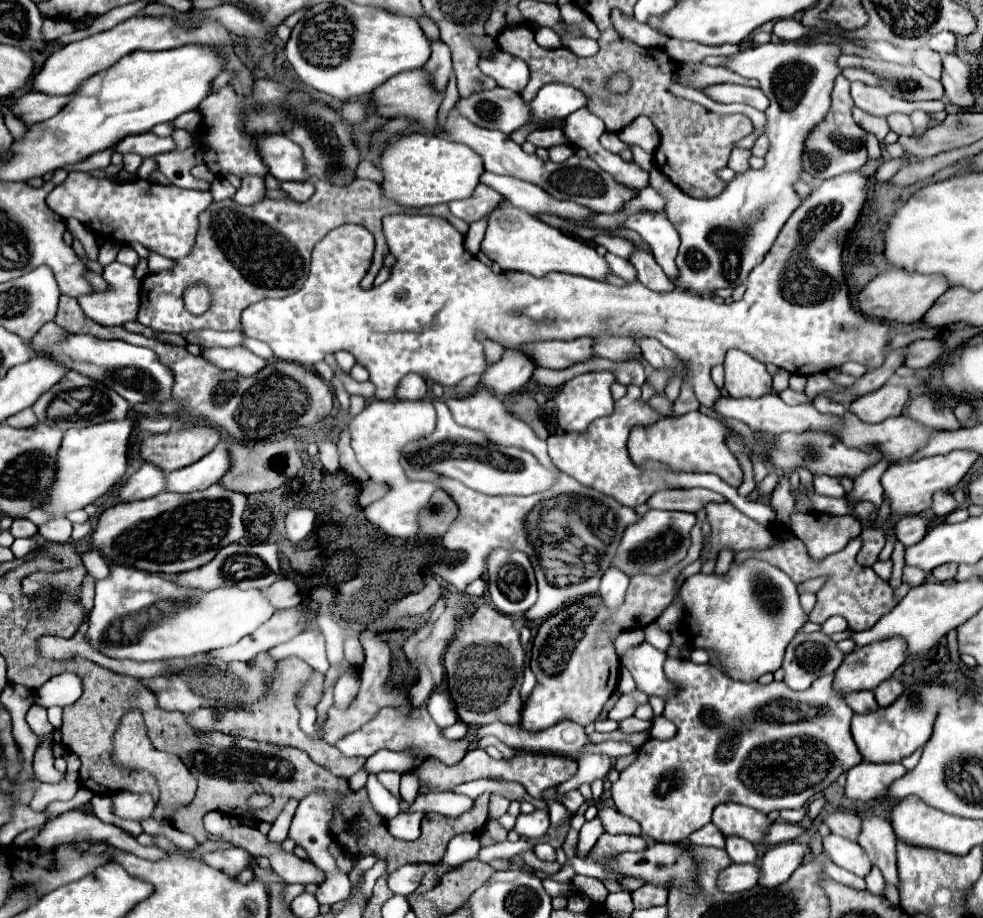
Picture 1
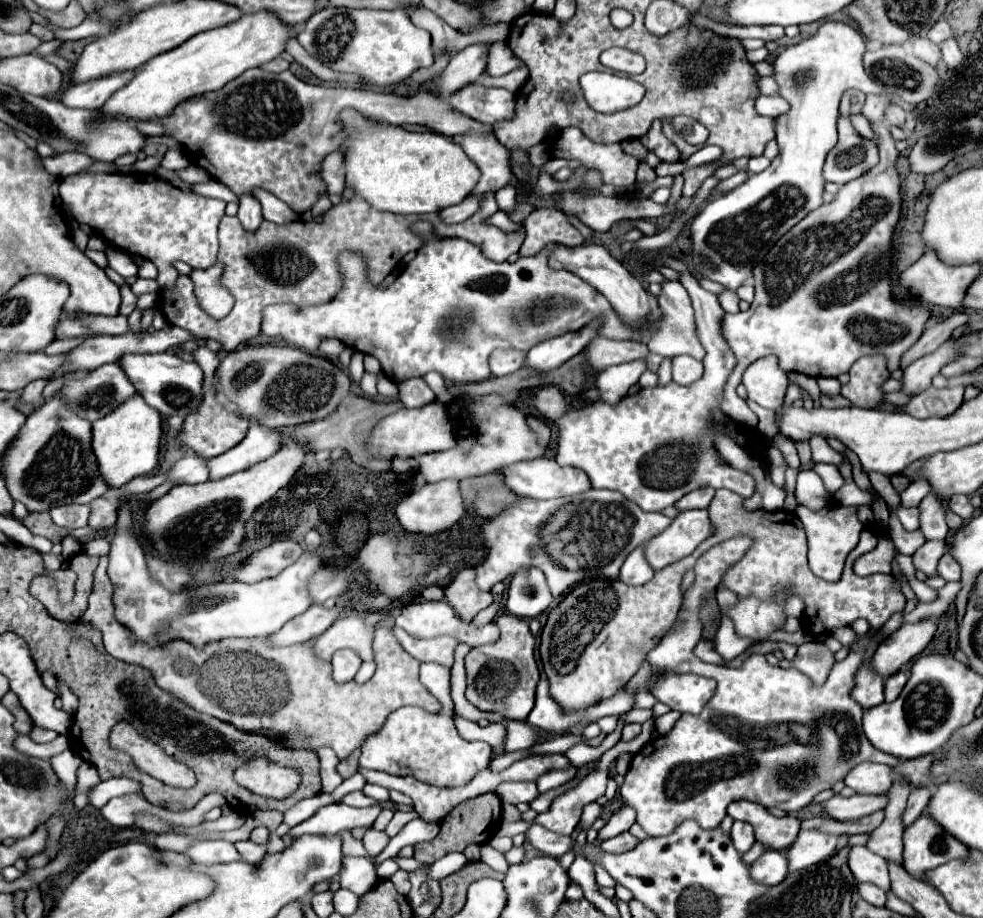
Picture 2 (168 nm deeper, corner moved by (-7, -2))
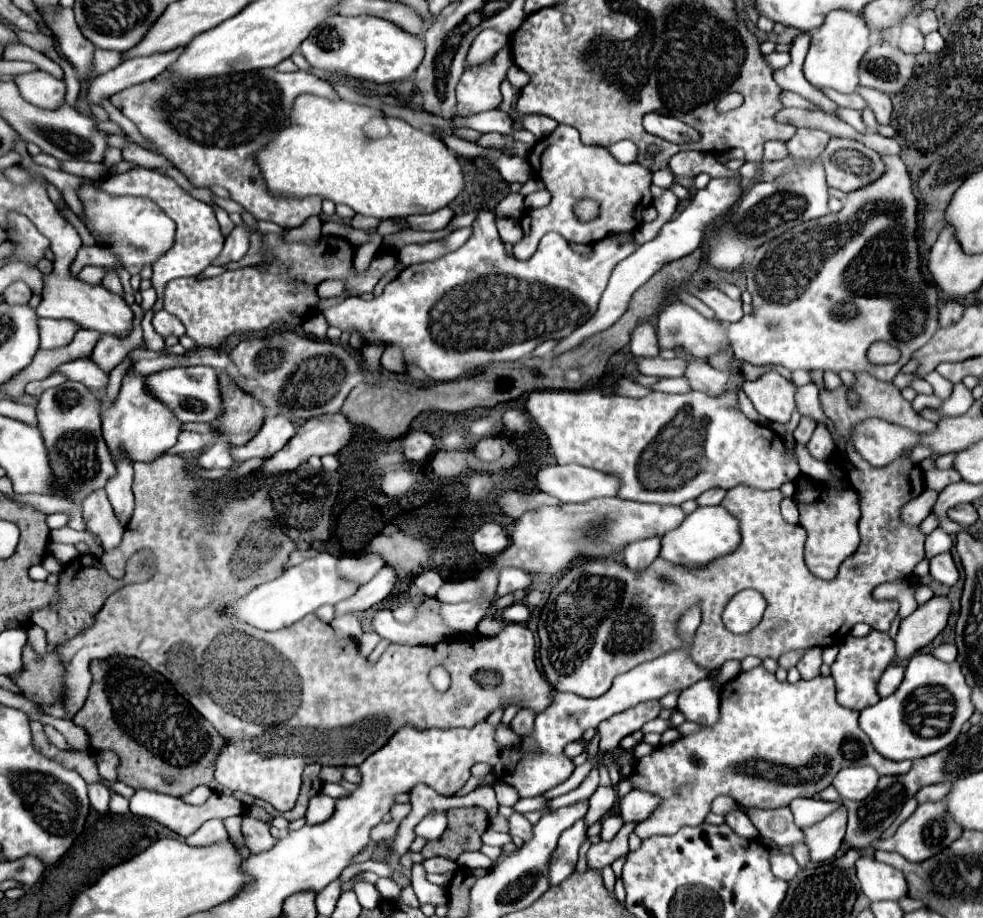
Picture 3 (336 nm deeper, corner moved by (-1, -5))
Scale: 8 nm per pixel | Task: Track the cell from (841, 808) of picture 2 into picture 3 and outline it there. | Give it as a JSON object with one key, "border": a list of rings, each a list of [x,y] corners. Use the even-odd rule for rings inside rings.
{"border":[[[797,798],[789,804],[789,808],[795,816],[795,824],[799,828],[805,828],[837,812],[841,808],[841,802],[825,802],[821,798]]]}

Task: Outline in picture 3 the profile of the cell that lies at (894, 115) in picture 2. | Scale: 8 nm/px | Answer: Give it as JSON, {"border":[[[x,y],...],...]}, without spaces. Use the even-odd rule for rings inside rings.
{"border":[[[857,88],[857,94],[861,94],[867,102],[867,106],[873,110],[879,124],[889,124],[891,120],[891,98],[885,92],[877,92],[873,88]]]}

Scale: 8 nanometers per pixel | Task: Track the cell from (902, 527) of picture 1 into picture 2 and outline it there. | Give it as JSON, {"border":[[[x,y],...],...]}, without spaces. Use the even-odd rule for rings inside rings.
{"border":[[[929,493],[921,505],[921,531],[927,539],[945,539],[949,533],[949,527],[945,523],[945,507],[939,505],[939,497],[935,493]]]}

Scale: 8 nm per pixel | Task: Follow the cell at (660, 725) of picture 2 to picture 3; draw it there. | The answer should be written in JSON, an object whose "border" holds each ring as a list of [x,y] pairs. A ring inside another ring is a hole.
{"border":[[[655,718],[655,720],[651,720],[651,722],[647,722],[647,724],[643,724],[643,732],[659,732],[659,734],[663,734],[665,730],[669,730],[671,728],[671,724],[669,724],[669,720],[661,720],[661,718]]]}

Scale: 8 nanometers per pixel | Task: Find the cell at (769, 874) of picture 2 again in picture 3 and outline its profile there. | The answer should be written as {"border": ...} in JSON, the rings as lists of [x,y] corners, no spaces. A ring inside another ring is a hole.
{"border":[[[787,850],[771,852],[769,864],[771,864],[773,876],[775,876],[775,878],[781,878],[781,880],[787,880],[787,882],[799,872],[799,864],[795,862],[795,858],[793,858]]]}

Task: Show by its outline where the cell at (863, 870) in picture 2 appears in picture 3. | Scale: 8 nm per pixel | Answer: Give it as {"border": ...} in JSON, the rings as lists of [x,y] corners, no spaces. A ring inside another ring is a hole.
{"border":[[[861,856],[855,866],[861,890],[869,900],[899,900],[907,894],[907,884],[901,870],[877,862],[871,856]]]}

